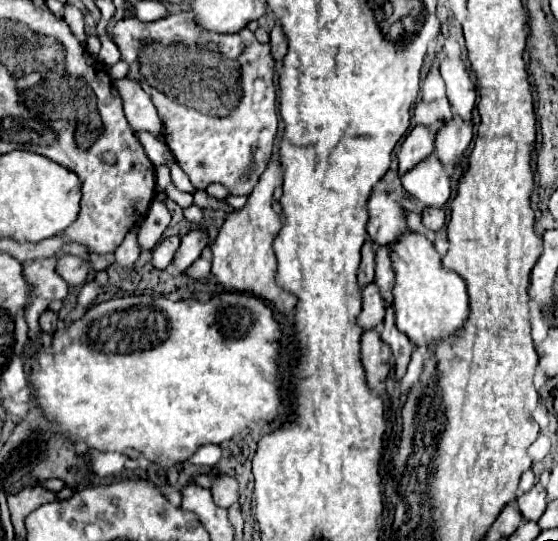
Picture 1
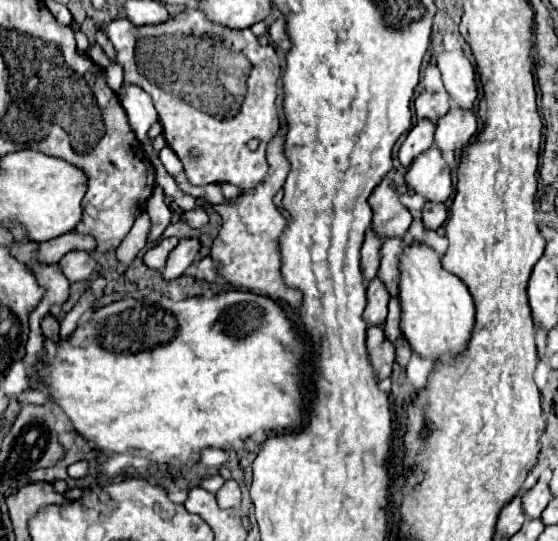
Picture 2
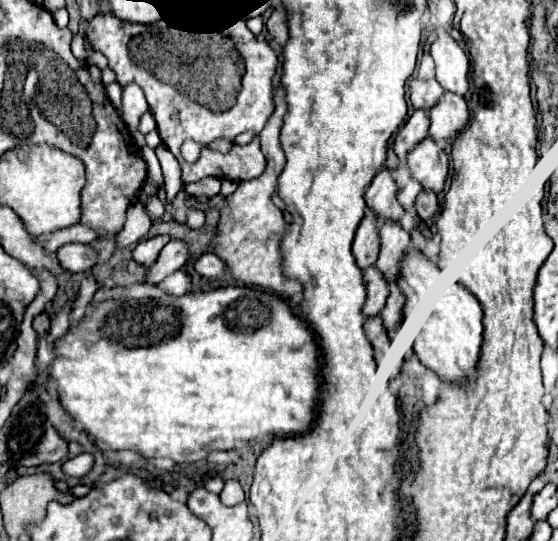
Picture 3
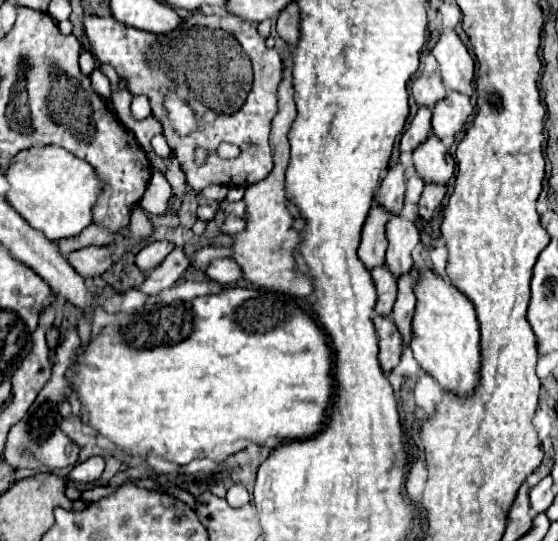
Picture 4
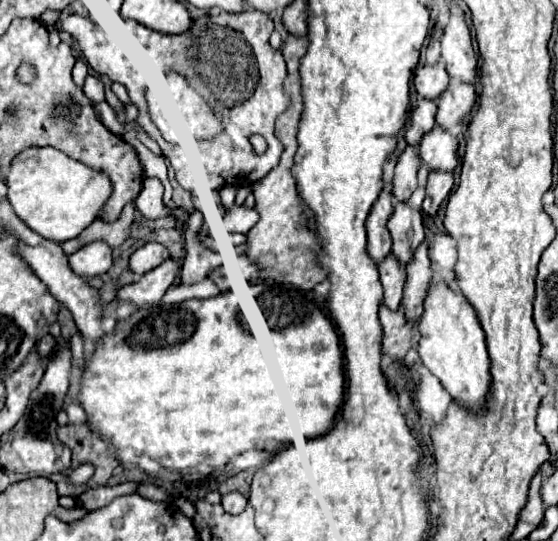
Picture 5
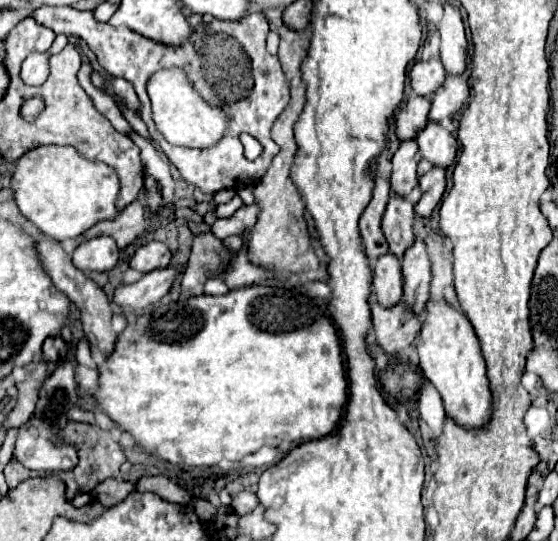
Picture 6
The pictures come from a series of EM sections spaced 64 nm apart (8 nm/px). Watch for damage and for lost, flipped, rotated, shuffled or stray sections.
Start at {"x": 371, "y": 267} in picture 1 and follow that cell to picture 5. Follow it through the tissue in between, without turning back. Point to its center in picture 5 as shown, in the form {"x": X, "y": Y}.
{"x": 379, "y": 239}

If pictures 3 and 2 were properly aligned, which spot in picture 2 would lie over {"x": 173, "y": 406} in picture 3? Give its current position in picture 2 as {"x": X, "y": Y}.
{"x": 177, "y": 409}

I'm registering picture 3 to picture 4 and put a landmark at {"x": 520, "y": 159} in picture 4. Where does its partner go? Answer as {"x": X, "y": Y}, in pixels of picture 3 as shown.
{"x": 514, "y": 155}

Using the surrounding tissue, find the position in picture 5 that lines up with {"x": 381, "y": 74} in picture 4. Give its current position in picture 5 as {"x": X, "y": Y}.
{"x": 384, "y": 73}

